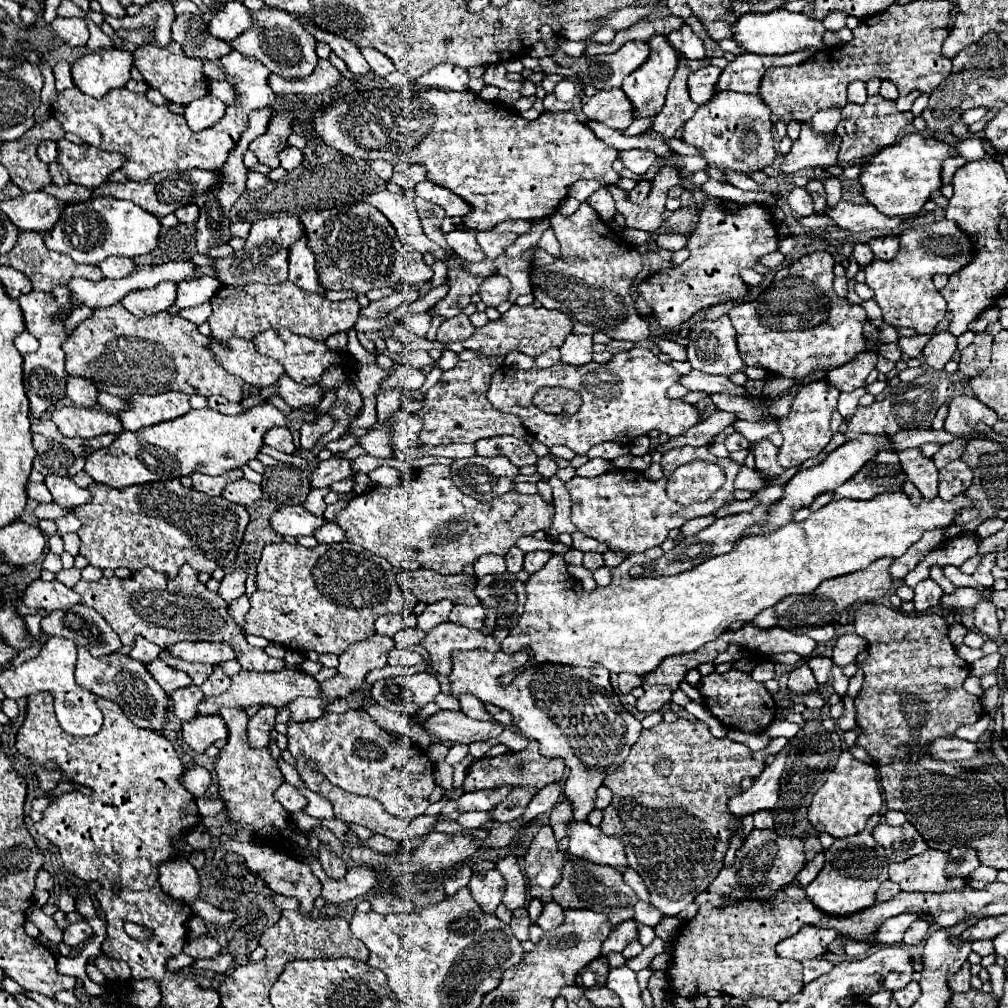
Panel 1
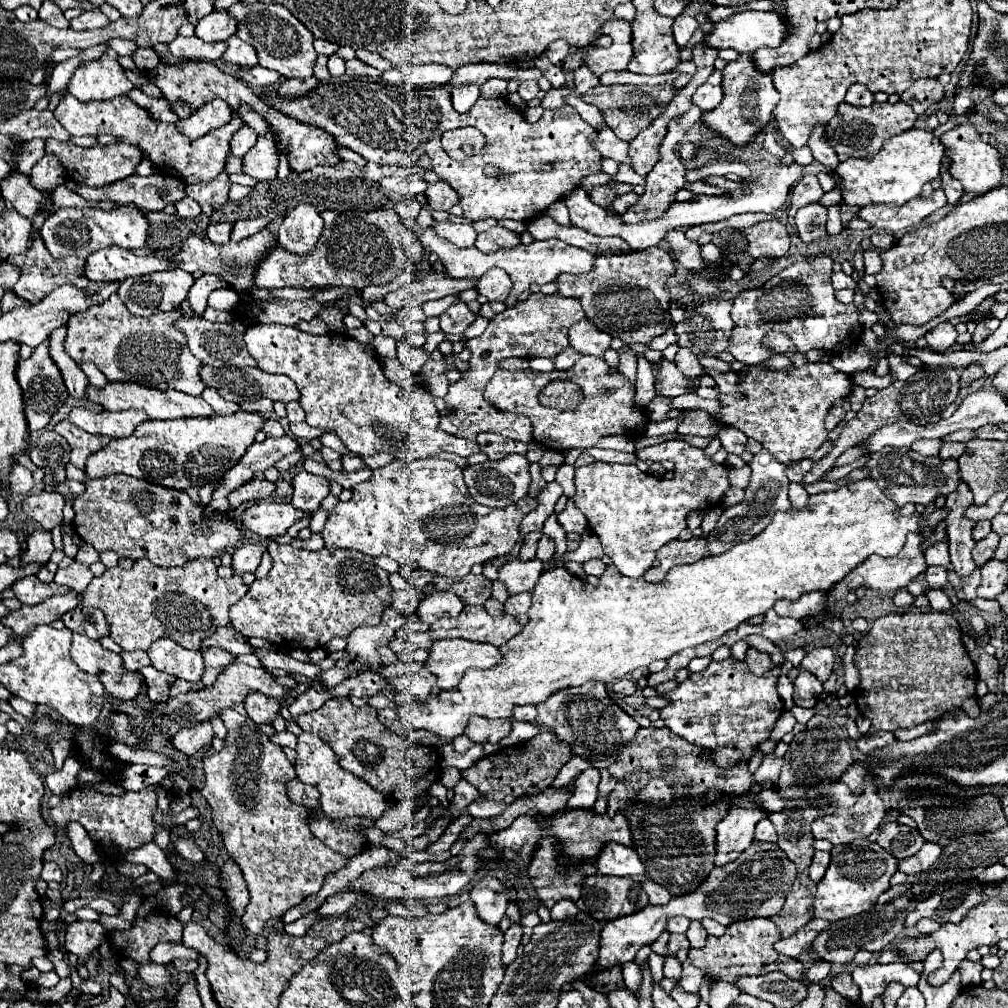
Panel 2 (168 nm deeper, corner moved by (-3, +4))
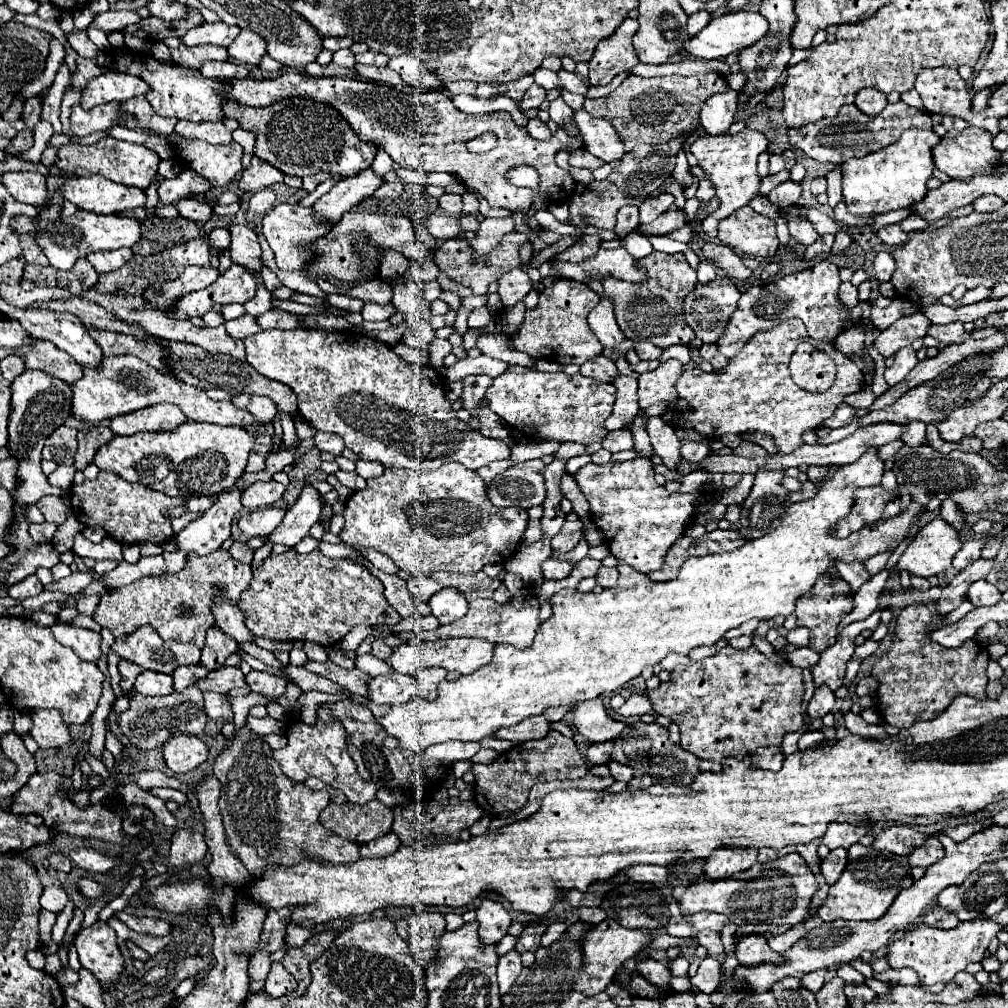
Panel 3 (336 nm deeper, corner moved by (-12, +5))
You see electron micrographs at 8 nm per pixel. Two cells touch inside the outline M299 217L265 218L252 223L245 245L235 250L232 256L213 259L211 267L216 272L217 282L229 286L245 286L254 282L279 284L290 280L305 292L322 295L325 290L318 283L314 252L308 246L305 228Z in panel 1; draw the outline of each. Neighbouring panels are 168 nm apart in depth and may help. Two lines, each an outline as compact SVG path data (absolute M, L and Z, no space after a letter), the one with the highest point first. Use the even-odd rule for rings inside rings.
M299 217L265 218L252 223L245 245L235 250L232 256L213 259L211 267L216 272L217 282L229 286L245 286L254 282L279 284L288 279L288 253L290 246L298 237L302 237L305 228Z
M303 234L290 246L288 253L288 280L294 282L305 292L322 295L325 290L318 283L314 252L308 246L308 238Z

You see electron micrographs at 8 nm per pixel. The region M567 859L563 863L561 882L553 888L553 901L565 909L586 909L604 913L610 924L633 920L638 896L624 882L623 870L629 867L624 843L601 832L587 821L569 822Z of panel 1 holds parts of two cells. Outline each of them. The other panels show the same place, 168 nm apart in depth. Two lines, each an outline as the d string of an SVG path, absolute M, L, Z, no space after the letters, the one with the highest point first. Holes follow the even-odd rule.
M587 821L569 822L567 855L586 860L587 863L624 870L629 867L624 843L601 832L600 827Z
M567 855L563 863L561 882L553 888L553 901L565 909L604 913L614 927L626 920L633 920L634 906L639 899L636 892L624 882L623 870L587 863L586 860Z

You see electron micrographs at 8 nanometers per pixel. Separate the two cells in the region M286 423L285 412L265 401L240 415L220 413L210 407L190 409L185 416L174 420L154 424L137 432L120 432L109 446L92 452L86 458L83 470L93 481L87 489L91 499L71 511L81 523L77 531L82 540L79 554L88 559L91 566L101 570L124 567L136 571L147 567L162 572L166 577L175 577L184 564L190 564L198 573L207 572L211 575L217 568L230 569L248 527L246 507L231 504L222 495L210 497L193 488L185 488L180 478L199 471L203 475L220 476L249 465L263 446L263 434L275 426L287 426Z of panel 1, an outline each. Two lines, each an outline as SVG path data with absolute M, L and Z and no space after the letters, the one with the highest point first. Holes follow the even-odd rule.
M268 401L253 406L252 409L240 415L220 413L213 408L190 409L185 416L174 418L161 424L142 428L137 432L122 431L116 435L109 446L92 452L86 458L84 472L93 482L107 484L111 488L126 488L139 484L165 482L191 476L194 472L202 471L203 475L220 476L249 465L250 460L256 459L263 446L263 434L275 426L287 426L285 412L280 411Z
M180 479L165 482L147 483L126 488L111 488L107 484L93 482L88 486L91 499L83 506L71 511L81 526L77 531L82 545L80 555L90 561L91 566L101 570L128 568L136 571L147 567L162 572L166 577L175 577L175 573L184 564L190 564L198 573L212 575L217 568L230 569L234 565L240 544L248 527L249 516L246 507L231 504L224 497L210 497L193 488L185 488Z

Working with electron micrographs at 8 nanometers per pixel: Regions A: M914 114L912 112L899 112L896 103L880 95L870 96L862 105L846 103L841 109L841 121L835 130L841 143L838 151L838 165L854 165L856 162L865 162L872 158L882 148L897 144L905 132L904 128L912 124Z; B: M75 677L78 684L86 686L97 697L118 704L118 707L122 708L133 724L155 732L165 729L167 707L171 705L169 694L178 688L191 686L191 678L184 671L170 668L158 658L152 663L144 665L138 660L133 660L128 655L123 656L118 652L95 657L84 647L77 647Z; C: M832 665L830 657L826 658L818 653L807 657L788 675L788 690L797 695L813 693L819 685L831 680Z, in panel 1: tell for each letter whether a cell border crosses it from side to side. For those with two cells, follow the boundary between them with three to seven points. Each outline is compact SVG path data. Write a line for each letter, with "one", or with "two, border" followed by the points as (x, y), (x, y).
A: one
B: two, border (146, 665), (145, 669), (151, 677), (168, 694)
C: two, border (805, 661), (815, 681), (819, 684)

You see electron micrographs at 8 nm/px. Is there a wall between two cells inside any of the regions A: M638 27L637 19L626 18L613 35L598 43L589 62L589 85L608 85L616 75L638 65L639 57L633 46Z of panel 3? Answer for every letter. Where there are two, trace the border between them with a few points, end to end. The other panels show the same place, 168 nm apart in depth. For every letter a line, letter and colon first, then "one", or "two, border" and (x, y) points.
A: one

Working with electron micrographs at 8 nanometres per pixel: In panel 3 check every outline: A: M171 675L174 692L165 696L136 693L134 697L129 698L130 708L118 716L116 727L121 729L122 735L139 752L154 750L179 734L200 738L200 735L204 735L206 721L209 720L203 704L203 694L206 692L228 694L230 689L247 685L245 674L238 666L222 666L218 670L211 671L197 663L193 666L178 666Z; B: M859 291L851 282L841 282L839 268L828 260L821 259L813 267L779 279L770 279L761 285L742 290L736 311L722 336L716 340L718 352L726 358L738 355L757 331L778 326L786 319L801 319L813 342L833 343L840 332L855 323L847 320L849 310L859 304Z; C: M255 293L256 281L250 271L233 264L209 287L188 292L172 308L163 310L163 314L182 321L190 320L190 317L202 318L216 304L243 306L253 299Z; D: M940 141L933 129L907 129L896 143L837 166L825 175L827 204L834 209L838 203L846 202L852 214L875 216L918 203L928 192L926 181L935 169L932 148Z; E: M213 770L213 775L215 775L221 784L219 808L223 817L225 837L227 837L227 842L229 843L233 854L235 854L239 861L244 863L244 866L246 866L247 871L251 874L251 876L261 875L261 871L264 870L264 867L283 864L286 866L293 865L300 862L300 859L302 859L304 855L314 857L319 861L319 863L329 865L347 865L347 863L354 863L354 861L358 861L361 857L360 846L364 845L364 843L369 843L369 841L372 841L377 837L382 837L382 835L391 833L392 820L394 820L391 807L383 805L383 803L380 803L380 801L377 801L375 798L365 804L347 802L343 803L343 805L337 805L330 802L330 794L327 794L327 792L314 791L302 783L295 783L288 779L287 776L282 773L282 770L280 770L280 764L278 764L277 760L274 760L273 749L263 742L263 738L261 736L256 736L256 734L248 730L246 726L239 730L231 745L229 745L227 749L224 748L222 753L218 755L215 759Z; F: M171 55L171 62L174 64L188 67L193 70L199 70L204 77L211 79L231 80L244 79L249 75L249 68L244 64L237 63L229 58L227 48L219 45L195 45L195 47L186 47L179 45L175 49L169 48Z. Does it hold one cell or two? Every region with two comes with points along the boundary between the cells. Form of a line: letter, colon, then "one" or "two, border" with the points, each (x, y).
A: two, border (211, 671), (183, 689), (174, 692)
B: two, border (841, 282), (837, 286), (836, 295), (840, 305), (849, 309)
C: one
D: two, border (841, 166), (841, 184), (843, 201)
E: two, border (330, 803), (318, 813), (317, 820), (324, 827), (351, 842), (355, 842), (359, 846)
F: two, border (229, 59), (206, 60), (199, 69)

